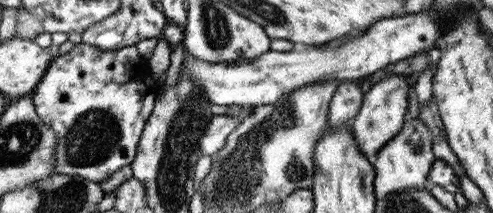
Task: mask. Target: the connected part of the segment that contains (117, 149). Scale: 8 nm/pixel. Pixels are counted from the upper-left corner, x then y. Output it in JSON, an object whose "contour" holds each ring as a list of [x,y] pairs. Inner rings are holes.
{"contour":[[[79,43],[66,54],[59,55],[51,64],[50,70],[43,76],[41,82],[38,84],[37,90],[32,92],[33,104],[38,114],[38,117],[50,128],[54,130],[56,136],[56,163],[54,166],[55,173],[62,175],[77,175],[83,177],[86,181],[91,181],[96,184],[103,182],[109,175],[115,174],[117,170],[124,166],[130,166],[137,156],[139,142],[141,140],[142,132],[152,115],[154,104],[156,103],[156,96],[161,88],[161,85],[155,78],[155,73],[150,67],[147,59],[139,55],[136,45],[123,47],[120,49],[109,48],[100,49],[87,43]]]}

